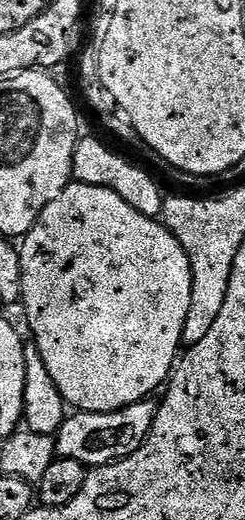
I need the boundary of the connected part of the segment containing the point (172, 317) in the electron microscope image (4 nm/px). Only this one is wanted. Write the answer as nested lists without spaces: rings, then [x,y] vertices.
[[[70,183],[58,195],[58,199],[54,199],[40,213],[36,226],[22,238],[18,250],[21,271],[18,288],[24,313],[28,316],[31,340],[41,353],[50,378],[73,410],[82,413],[114,413],[119,409],[129,409],[139,401],[149,400],[153,396],[152,392],[160,384],[161,388],[171,378],[182,353],[184,328],[192,310],[192,268],[182,243],[174,239],[172,232],[163,223],[134,211],[134,207],[130,207],[130,203],[126,203],[126,199],[122,199],[114,191],[93,185]]]

